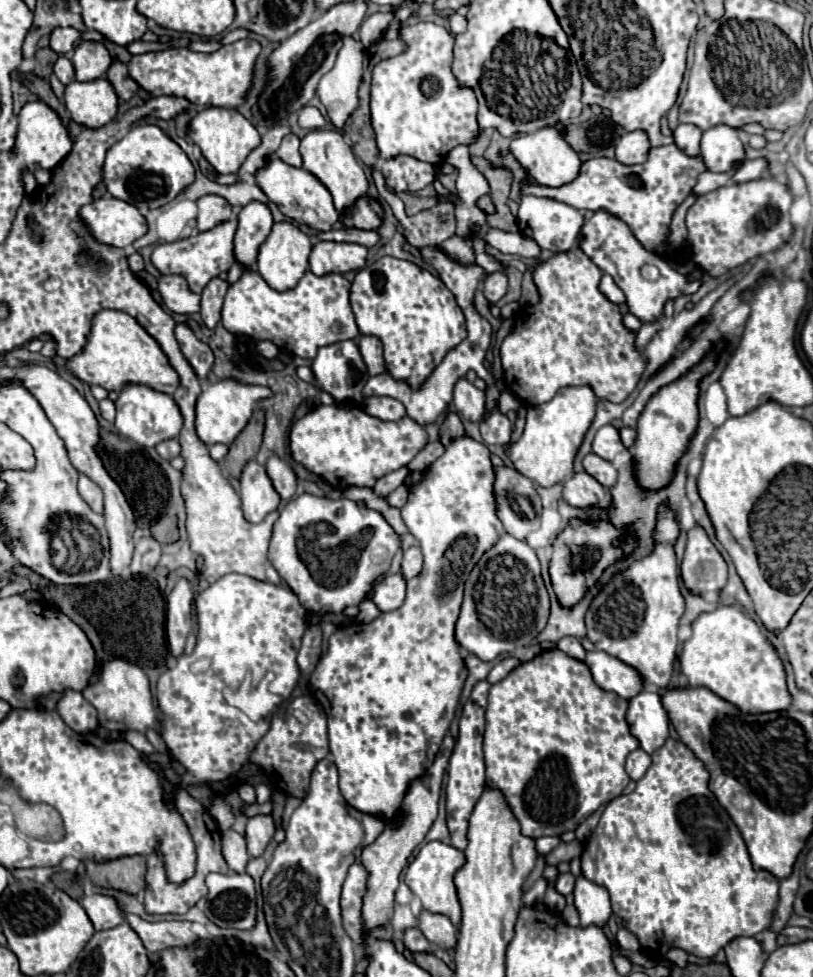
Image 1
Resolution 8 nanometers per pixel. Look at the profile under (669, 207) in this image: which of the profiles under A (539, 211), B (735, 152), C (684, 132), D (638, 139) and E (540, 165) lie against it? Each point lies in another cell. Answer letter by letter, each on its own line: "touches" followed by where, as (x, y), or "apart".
A: touches (555, 200)
B: touches (702, 162)
C: touches (683, 151)
D: touches (633, 164)
E: touches (555, 185)

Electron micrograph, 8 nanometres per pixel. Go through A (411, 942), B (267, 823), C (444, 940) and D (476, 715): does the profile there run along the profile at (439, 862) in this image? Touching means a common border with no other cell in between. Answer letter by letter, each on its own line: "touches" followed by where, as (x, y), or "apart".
A: apart
B: apart
C: touches (440, 914)
D: touches (455, 847)

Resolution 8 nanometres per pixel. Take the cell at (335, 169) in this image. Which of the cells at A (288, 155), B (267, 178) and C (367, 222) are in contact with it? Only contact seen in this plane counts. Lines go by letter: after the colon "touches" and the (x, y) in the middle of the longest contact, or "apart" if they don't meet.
A: touches (299, 152)
B: touches (325, 188)
C: touches (352, 202)

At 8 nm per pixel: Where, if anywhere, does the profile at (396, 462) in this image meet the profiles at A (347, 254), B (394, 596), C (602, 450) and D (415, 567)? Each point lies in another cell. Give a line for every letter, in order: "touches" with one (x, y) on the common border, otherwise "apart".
A: apart
B: apart
C: apart
D: apart

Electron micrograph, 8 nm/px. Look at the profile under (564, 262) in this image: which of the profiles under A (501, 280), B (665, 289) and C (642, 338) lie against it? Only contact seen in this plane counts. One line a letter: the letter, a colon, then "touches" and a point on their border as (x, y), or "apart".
A: apart
B: touches (590, 259)
C: touches (634, 344)

